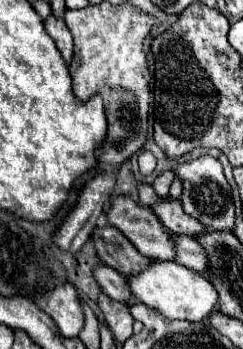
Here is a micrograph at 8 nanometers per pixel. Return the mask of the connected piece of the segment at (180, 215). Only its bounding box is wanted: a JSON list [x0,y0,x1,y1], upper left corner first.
[151,198,203,236]

